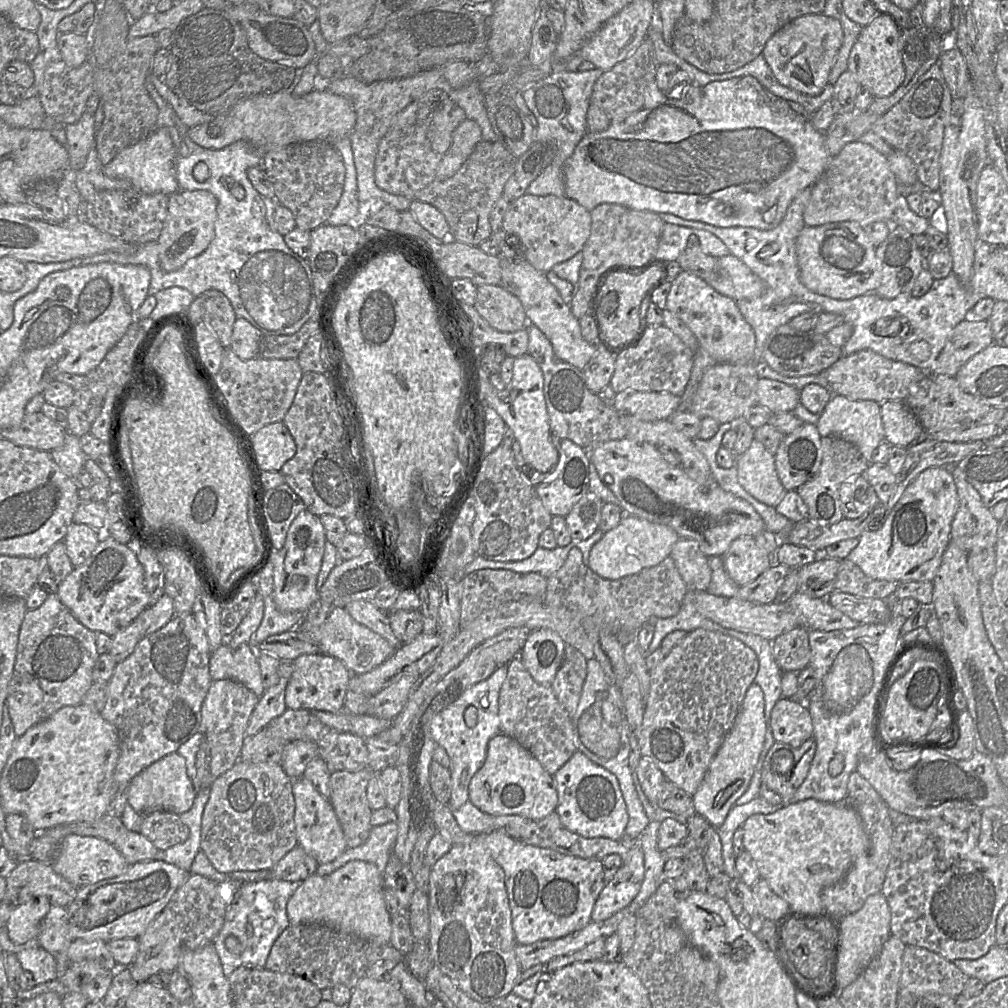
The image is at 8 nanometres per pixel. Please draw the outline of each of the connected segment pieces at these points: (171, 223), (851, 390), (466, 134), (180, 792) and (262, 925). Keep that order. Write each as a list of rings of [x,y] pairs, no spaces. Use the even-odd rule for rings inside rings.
[[[178,190],[168,196],[168,211],[158,238],[159,262],[164,271],[181,268],[189,259],[201,254],[214,237],[217,199],[206,190]]]
[[[861,350],[848,356],[841,356],[823,372],[833,394],[851,400],[873,400],[882,403],[888,400],[904,401],[926,378],[928,371],[908,363],[888,359],[872,350]]]
[[[468,118],[462,121],[453,132],[451,146],[437,168],[436,179],[454,175],[481,140],[482,131],[478,123]]]
[[[176,752],[152,763],[128,783],[128,803],[141,816],[154,811],[169,811],[180,816],[191,808],[195,797],[196,791],[187,775],[185,759]]]
[[[276,879],[241,883],[227,907],[223,926],[213,941],[223,973],[227,978],[241,966],[247,969],[265,968],[274,942],[290,925],[287,903],[300,883]],[[228,936],[238,938],[240,946],[236,950],[227,949],[225,939]]]

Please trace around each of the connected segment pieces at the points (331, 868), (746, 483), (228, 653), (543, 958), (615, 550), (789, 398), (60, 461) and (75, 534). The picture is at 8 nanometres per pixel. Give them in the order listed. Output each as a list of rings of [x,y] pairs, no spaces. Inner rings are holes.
[[[389,821],[372,826],[368,839],[357,847],[348,847],[332,862],[317,866],[315,874],[326,876],[345,865],[350,860],[362,860],[376,865],[381,874],[384,873],[391,846],[396,841],[398,824]]]
[[[754,439],[749,449],[737,456],[736,467],[739,484],[756,500],[771,507],[781,502],[786,490],[779,480],[774,454],[761,442]]]
[[[223,643],[213,650],[209,658],[209,674],[212,680],[235,680],[258,697],[266,690],[260,672],[258,654],[246,643],[237,648],[231,648]]]
[[[627,907],[607,920],[590,921],[583,929],[557,938],[517,944],[516,958],[523,970],[538,964],[546,964],[553,958],[580,950],[600,937],[616,933],[621,920],[627,915]]]
[[[625,515],[616,527],[605,532],[594,544],[589,556],[589,567],[605,579],[620,579],[659,564],[670,556],[672,546],[679,538],[667,525]]]
[[[759,378],[757,383],[758,404],[772,413],[792,412],[800,403],[799,391],[776,380]]]
[[[66,430],[63,445],[50,453],[61,471],[76,482],[86,460],[86,455],[80,447],[79,437]]]
[[[72,522],[62,542],[73,567],[80,566],[99,543],[98,529]]]

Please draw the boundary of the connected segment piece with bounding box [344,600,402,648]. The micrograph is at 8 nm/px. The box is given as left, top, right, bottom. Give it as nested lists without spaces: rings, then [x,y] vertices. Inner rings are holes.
[[[355,600],[344,607],[355,621],[382,636],[393,647],[402,645],[390,626],[387,612],[379,609],[372,601]]]

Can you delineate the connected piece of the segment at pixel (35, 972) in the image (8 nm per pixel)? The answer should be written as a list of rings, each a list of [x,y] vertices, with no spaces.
[[[43,948],[25,949],[16,955],[23,970],[32,974],[36,984],[59,980],[56,960],[53,955]]]

